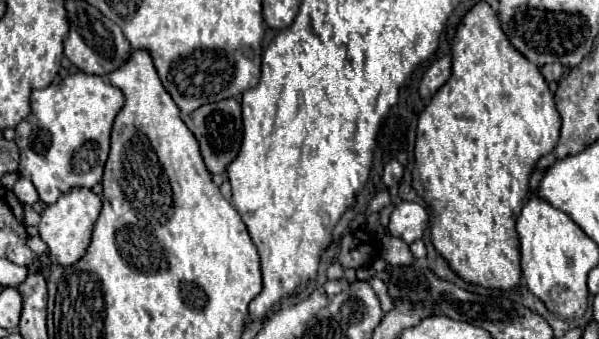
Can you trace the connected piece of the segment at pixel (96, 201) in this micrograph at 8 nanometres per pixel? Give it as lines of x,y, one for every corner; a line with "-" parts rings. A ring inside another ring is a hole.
71,188
59,196
51,206
45,206
39,224
39,236
49,246
49,258
53,264
75,264
87,250
93,224
101,212
101,198
91,188

